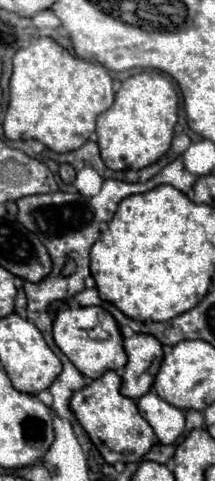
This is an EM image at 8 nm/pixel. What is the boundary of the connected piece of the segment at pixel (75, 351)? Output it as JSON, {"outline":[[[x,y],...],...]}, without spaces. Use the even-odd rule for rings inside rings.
{"outline":[[[74,309],[60,311],[56,321],[54,321],[54,341],[56,341],[56,345],[76,365],[76,369],[80,369],[80,373],[84,373],[90,379],[98,379],[104,371],[122,371],[124,365],[126,365],[126,351],[124,351],[124,345],[122,345],[122,335],[120,335],[118,323],[114,321],[114,317],[108,311],[104,311],[104,315],[100,317],[98,323],[110,333],[110,337],[106,341],[90,339],[88,331],[78,327],[76,317],[74,317]]]}

